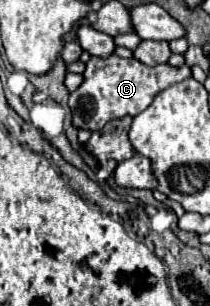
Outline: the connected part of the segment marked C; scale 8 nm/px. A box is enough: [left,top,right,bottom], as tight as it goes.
[68,53,190,131]

